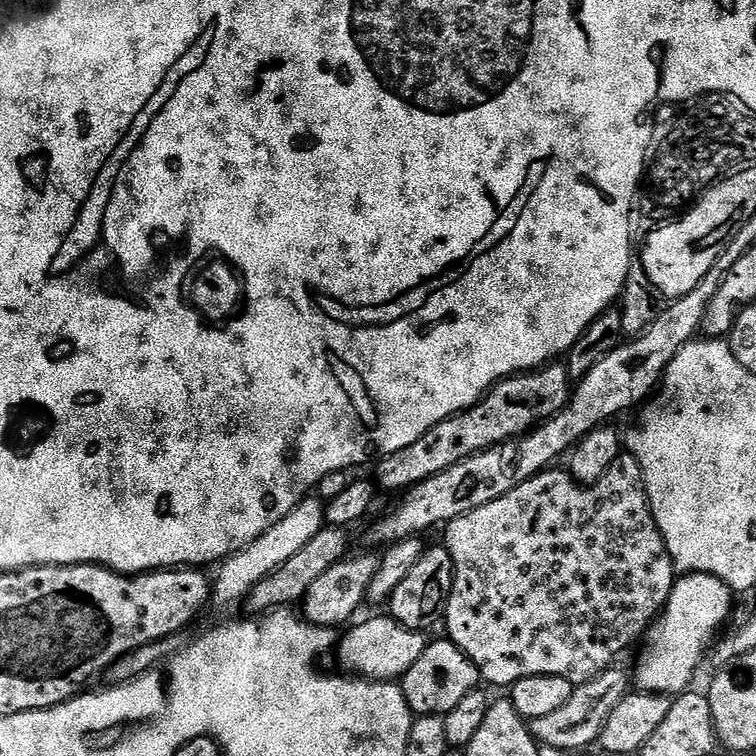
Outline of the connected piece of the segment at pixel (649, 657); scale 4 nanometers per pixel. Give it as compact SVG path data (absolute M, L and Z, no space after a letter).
M701 572L681 575L672 585L668 603L662 609L662 618L657 619L646 633L648 645L636 664L635 687L642 692L654 692L669 698L689 691L691 684L688 683L695 678L708 647L710 652L717 643L716 635L732 612L732 599L732 587L716 576Z

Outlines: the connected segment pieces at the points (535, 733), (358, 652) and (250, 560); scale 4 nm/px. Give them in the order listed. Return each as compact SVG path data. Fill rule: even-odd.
M613 666L585 684L575 685L569 700L554 714L546 714L546 718L531 721L532 736L543 747L557 748L566 754L572 754L579 748L588 748L591 744L595 745L599 741L610 714L614 714L614 706L618 706L618 702L622 702L622 698L629 695L629 692L629 673L627 676L620 666Z
M391 614L372 616L361 624L355 624L347 629L349 632L345 636L339 637L334 656L340 659L341 666L345 668L341 669L356 678L373 682L403 681L406 670L410 670L410 666L418 662L418 658L430 643L425 633L402 626Z
M312 499L301 500L298 506L294 506L294 510L290 510L290 514L286 514L286 518L282 518L282 522L266 530L266 534L259 536L250 547L243 548L241 552L228 557L219 565L220 581L217 579L214 584L217 597L221 596L224 600L236 600L236 602L243 601L248 591L258 582L262 582L266 574L270 574L278 565L285 564L287 560L294 558L294 554L298 554L298 550L302 550L302 546L306 546L306 542L310 542L310 538L314 538L318 530L325 528L325 501Z

